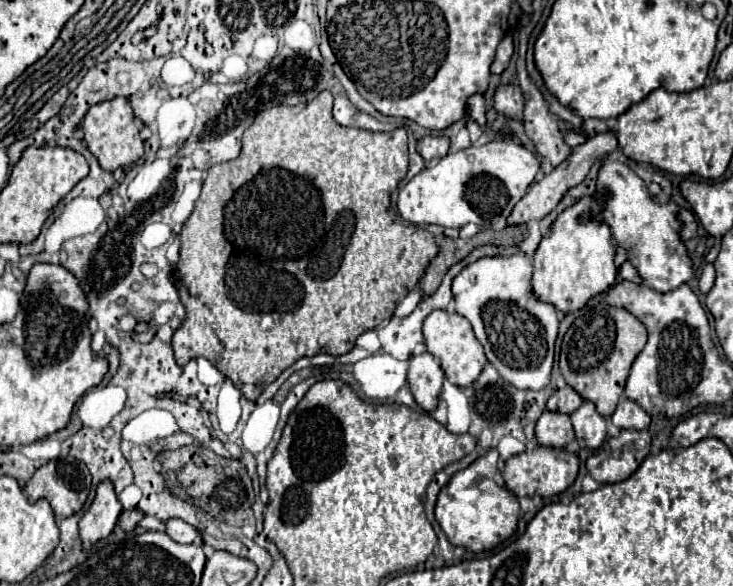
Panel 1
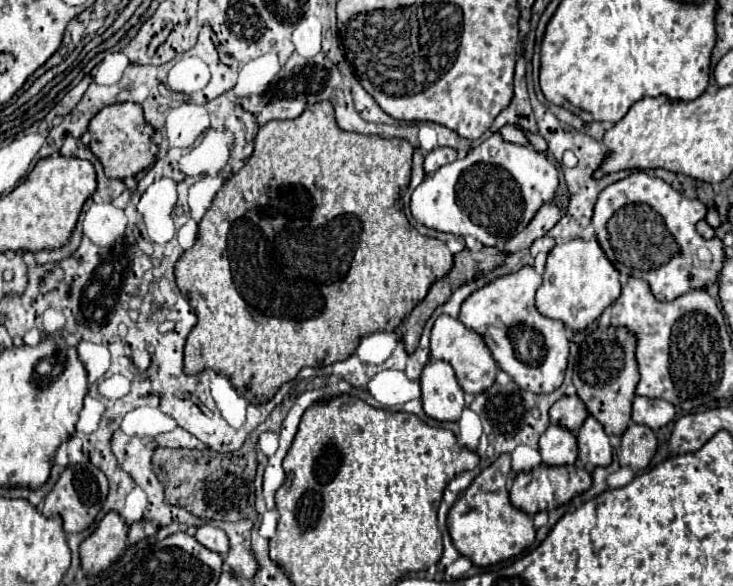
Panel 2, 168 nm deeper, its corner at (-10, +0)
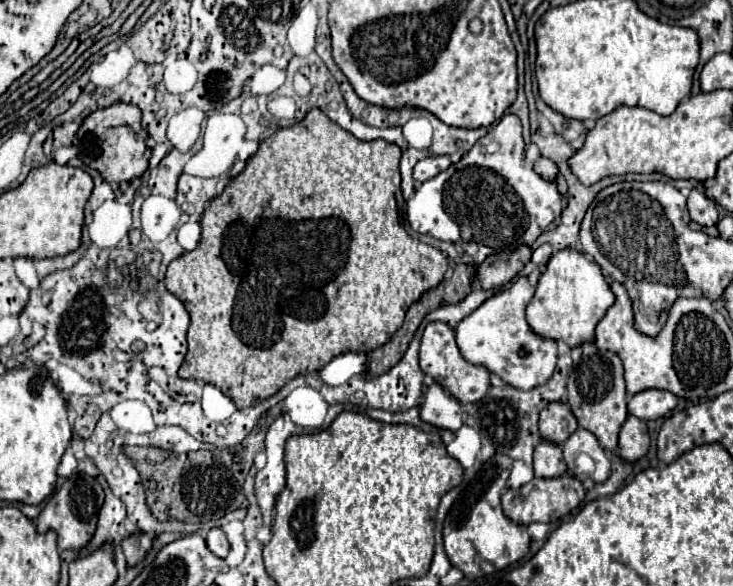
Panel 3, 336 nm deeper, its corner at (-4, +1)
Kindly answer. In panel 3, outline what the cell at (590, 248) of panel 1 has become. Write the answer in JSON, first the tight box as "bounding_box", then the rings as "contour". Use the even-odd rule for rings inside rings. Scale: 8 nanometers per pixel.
{"bounding_box":[527,249,615,347],"contour":[[[561,249],[555,251],[539,277],[535,297],[527,305],[527,323],[537,335],[565,341],[569,347],[575,347],[587,339],[593,339],[595,325],[613,305],[615,295],[605,281],[601,267],[595,261],[589,261],[583,251]]]}

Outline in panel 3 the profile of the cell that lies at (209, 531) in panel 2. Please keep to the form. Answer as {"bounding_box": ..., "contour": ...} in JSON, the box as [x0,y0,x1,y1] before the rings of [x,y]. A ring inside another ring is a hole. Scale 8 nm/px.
{"bounding_box":[205,529,229,559],"contour":[[[211,529],[211,531],[207,533],[205,541],[207,541],[209,551],[213,551],[217,557],[221,557],[221,559],[223,559],[223,557],[227,557],[229,541],[227,541],[227,537],[225,537],[225,533],[223,533],[221,529]]]}

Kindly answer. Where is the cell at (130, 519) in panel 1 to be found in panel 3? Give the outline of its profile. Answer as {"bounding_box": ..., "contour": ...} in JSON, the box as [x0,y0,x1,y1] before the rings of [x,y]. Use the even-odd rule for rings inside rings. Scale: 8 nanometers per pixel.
{"bounding_box":[121,532,152,565],"contour":[[[136,532],[133,535],[127,535],[121,543],[123,553],[127,557],[129,565],[139,563],[152,547],[152,539],[143,532]]]}

